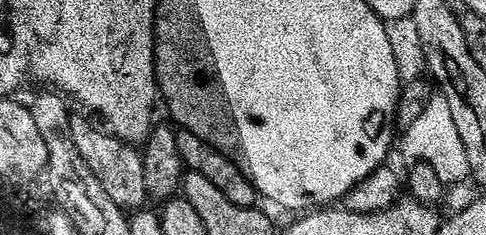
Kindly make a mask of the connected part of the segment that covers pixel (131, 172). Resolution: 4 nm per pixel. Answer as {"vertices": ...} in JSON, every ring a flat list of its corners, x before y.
{"vertices":[[74,117,71,121,71,136,75,140,75,148,79,156,83,156,87,168,95,172,95,180,103,184,103,192,107,192,107,196,115,200,120,210,136,212,150,201,142,151,136,145,121,141,112,132,101,130,96,130,85,118]]}

